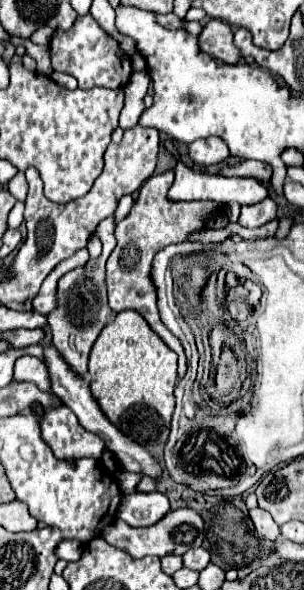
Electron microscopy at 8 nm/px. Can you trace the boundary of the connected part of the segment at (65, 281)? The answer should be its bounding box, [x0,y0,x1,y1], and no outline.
[47,216,115,374]

